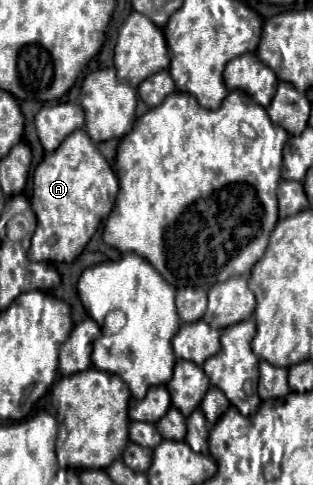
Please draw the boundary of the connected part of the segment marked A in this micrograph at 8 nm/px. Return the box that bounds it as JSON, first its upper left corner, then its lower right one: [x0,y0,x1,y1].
[28,129,118,263]

